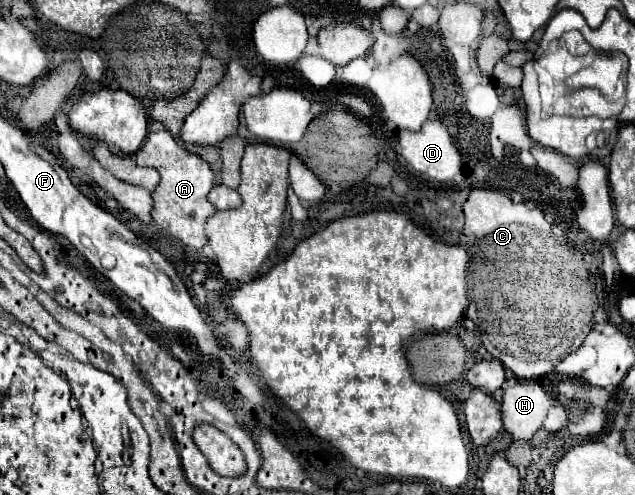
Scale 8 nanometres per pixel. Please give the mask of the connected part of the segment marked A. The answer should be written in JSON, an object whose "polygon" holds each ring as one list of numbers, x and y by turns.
{"polygon":[[168,130,148,134,142,148,134,154,134,160,138,166,150,166,160,172,160,184,152,192,154,222,186,246,196,250,204,248,208,242,204,234,204,222,216,212,216,208,206,198,210,188,214,186,214,172,210,170,210,166,200,156,180,148]]}

